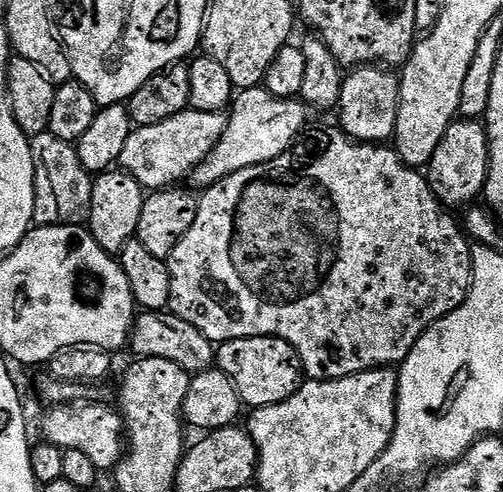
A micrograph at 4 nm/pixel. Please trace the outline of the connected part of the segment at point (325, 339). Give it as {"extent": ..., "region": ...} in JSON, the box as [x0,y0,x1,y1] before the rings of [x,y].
{"extent":[167,126,472,380],"region":[[[311,126],[289,150],[285,150],[277,158],[249,166],[245,170],[237,170],[237,174],[229,174],[199,196],[199,209],[193,230],[189,230],[189,234],[185,234],[181,242],[177,242],[177,250],[173,250],[167,260],[167,269],[171,275],[169,308],[177,318],[201,330],[203,337],[216,346],[226,340],[250,336],[276,336],[289,342],[289,346],[293,346],[293,350],[297,350],[301,358],[307,380],[336,380],[374,368],[398,366],[411,353],[421,334],[425,334],[427,328],[432,328],[441,318],[460,308],[471,292],[472,245],[460,221],[458,224],[451,216],[454,215],[440,204],[428,186],[426,175],[403,161],[394,147],[360,144],[358,140],[346,136],[338,126]]]}

